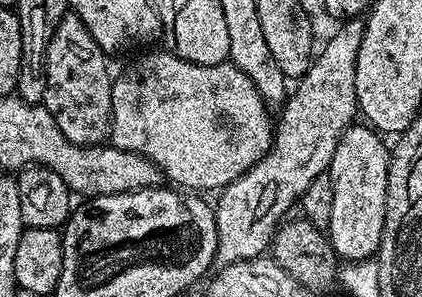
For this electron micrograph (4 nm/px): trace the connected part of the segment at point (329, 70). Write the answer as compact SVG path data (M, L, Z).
M356 17L343 21L341 24L343 26L327 40L326 47L323 50L321 47L315 53L314 63L295 85L298 87L295 90L293 87L292 93L281 107L281 110L283 109L282 119L277 119L274 144L270 153L265 158L261 158L255 166L248 168L244 176L232 180L232 184L223 186L217 195L218 206L216 202L213 211L218 233L216 262L219 267L243 262L249 258L263 257L271 249L275 230L291 213L289 210L293 206L295 209L304 188L308 188L308 184L312 184L316 176L329 171L330 161L336 152L336 144L340 144L340 136L344 136L349 126L355 125L360 114L356 100L356 56L360 50L364 22L361 17Z

